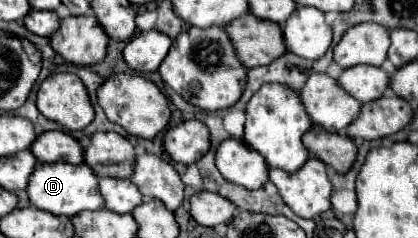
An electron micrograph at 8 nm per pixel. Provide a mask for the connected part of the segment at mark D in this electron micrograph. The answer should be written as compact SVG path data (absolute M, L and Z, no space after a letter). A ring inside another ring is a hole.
M56 162L56 164L38 164L34 174L30 176L28 188L26 188L32 206L40 210L48 210L56 216L76 216L82 210L100 210L104 206L102 194L98 192L98 178L94 170L88 164L68 164L68 162Z

